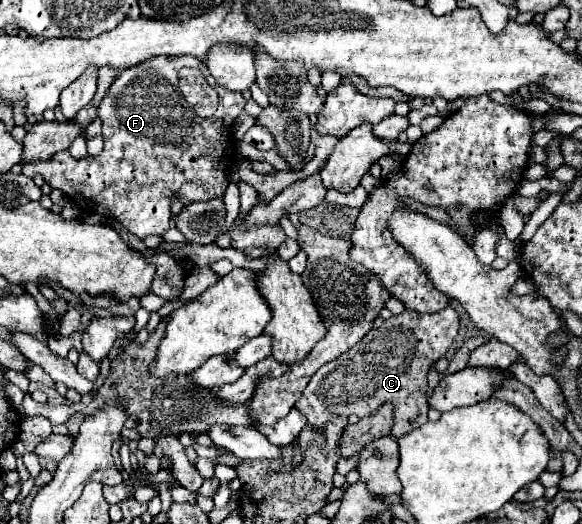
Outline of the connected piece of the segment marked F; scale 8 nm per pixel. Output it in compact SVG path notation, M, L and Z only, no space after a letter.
M182 56L182 58L154 58L154 60L150 60L150 62L142 62L142 66L134 66L134 68L130 68L130 70L120 72L120 76L112 82L112 86L108 88L106 96L102 98L102 102L100 102L100 106L98 106L98 118L102 120L104 150L102 150L98 156L86 156L86 158L82 158L82 160L76 160L76 158L70 155L68 150L63 150L58 152L58 154L54 154L54 158L46 160L46 162L24 164L24 166L22 166L22 174L30 176L30 178L36 176L36 174L42 174L44 180L46 180L52 188L58 188L60 192L64 192L64 194L72 200L72 204L76 204L82 212L98 212L98 214L102 214L102 216L114 218L114 220L118 220L124 228L128 228L128 230L130 230L134 236L138 236L138 238L146 238L146 236L150 236L150 234L162 236L162 234L170 228L170 196L172 196L172 194L178 194L178 198L182 200L184 206L188 206L188 204L194 202L194 200L210 200L210 198L216 198L216 196L222 196L222 194L224 194L224 190L226 190L226 186L228 186L226 168L230 170L230 162L234 162L234 156L236 156L236 150L238 150L238 142L236 142L236 138L234 138L232 126L234 126L236 116L244 110L244 104L246 104L242 92L232 92L232 90L228 90L228 94L226 94L224 100L222 100L222 94L220 94L220 106L218 106L216 114L210 116L210 118L200 118L200 116L194 114L194 110L188 106L188 102L184 100L184 96L182 96L182 92L180 92L180 88L178 88L178 72L180 72L184 66L200 66L200 70L202 70L204 74L206 74L206 70L208 70L208 68L204 66L204 62L198 62L196 58L190 58L190 56Z

